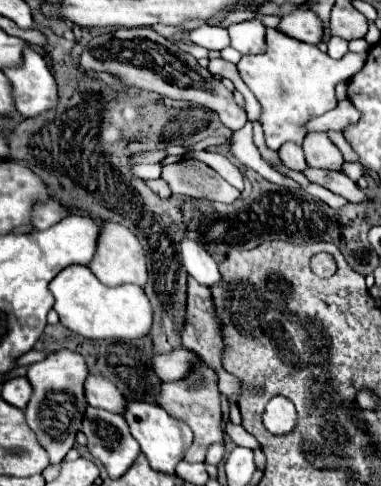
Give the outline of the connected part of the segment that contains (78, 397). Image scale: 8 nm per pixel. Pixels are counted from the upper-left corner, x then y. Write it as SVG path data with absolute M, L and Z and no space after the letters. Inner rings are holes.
M58 349L46 355L42 361L32 363L26 373L28 381L32 383L32 399L28 401L24 413L30 429L38 435L40 443L50 455L50 463L58 463L64 459L64 455L74 447L76 433L82 425L84 411L88 407L86 395L84 395L84 381L88 377L88 365L86 359L70 349Z

